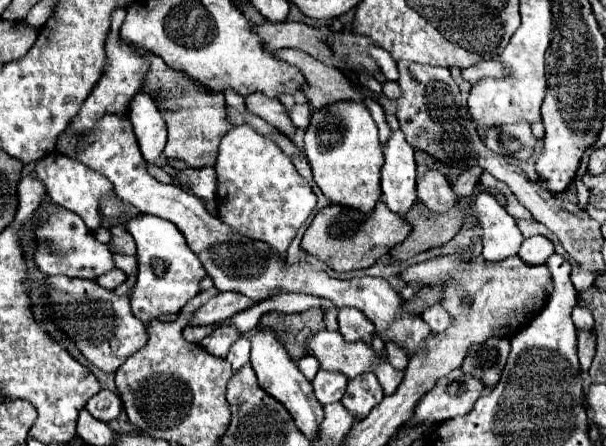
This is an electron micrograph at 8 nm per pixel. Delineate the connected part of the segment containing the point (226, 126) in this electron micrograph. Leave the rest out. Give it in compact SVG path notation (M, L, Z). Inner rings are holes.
M141 50L141 54L145 54L151 62L149 78L145 78L143 90L145 92L149 90L149 94L155 98L155 104L159 106L161 116L163 116L167 130L169 130L169 140L167 140L163 154L167 158L181 158L191 168L213 166L213 162L217 160L219 142L221 142L223 134L231 130L231 124L229 124L227 114L225 114L223 94L221 92L215 92L215 94L207 92L201 84L193 82L187 74L169 68L155 54L143 52L143 50ZM167 112L171 112L171 114L167 114Z

